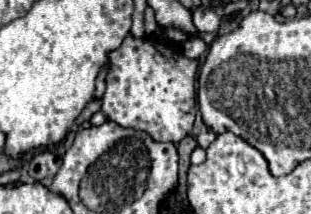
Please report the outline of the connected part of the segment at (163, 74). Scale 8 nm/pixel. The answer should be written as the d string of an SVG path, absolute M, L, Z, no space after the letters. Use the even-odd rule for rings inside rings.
M126 35L122 45L108 53L108 75L106 75L106 91L102 97L100 111L108 121L114 121L122 127L138 129L148 133L154 141L170 141L178 145L188 133L192 133L192 125L196 119L196 71L198 59L188 59L180 53L176 45L168 45L166 41L148 41L152 37L134 37Z

